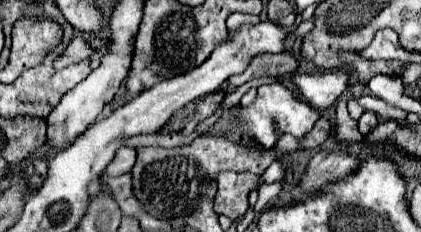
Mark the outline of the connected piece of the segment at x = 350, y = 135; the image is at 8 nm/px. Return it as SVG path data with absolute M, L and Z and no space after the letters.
M339 97L335 101L335 135L339 141L347 141L347 143L355 143L361 141L361 133L357 129L357 121L353 121L347 113L347 99Z

